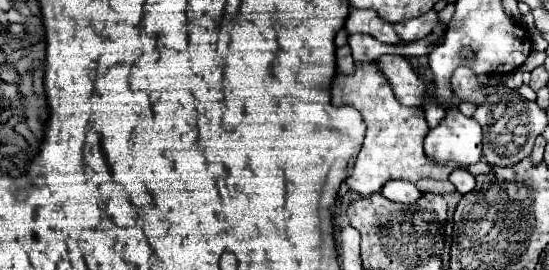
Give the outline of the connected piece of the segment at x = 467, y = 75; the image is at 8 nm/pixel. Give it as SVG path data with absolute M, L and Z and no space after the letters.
M457 67L453 71L453 77L451 77L451 87L453 87L453 93L459 97L459 99L469 99L469 101L475 101L475 103L483 103L485 101L485 95L483 91L479 89L479 81L475 77L475 73L469 69L469 67Z

